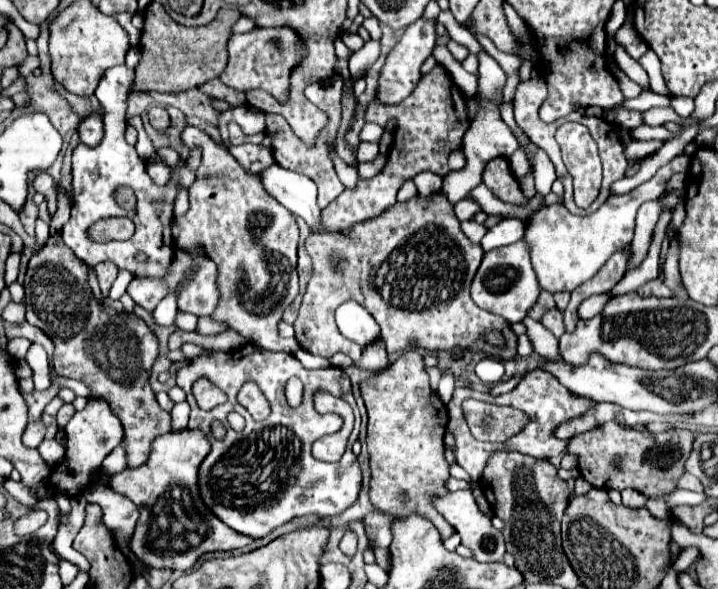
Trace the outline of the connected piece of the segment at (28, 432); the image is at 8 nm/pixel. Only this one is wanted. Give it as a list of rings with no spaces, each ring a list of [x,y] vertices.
[[[42,419],[27,424],[25,432],[23,432],[23,444],[29,448],[37,448],[41,444],[41,440],[45,438],[45,426],[43,426]]]

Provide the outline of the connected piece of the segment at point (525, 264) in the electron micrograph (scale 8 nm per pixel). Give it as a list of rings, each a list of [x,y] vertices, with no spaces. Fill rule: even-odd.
[[[519,240],[513,246],[501,246],[499,252],[485,252],[483,262],[473,278],[471,292],[473,292],[473,300],[477,302],[479,308],[499,314],[507,322],[521,322],[527,316],[533,302],[537,300],[535,294],[529,294],[525,290],[527,286],[537,286],[537,296],[539,296],[539,282],[531,268],[529,250],[525,246],[525,240]]]

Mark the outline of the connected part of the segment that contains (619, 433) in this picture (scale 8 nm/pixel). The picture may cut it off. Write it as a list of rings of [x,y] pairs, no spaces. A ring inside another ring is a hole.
[[[605,422],[599,428],[577,434],[567,446],[567,452],[577,456],[581,476],[595,488],[635,488],[645,496],[661,496],[675,490],[677,480],[681,478],[681,468],[691,452],[693,438],[695,434],[691,430],[683,430],[683,436],[679,432],[653,434],[647,430],[637,432],[635,428],[625,428],[617,422]],[[615,456],[623,458],[623,468],[613,466]]]

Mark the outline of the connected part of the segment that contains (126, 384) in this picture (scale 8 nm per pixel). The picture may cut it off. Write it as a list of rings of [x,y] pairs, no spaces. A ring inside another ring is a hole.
[[[53,234],[45,246],[33,254],[27,266],[23,282],[25,318],[53,340],[55,370],[59,376],[85,382],[93,390],[93,398],[105,398],[109,402],[113,414],[125,428],[127,466],[137,468],[147,462],[153,438],[171,432],[171,414],[157,404],[149,386],[151,366],[159,356],[159,344],[141,318],[117,312],[109,306],[105,308],[93,296],[87,274],[89,266],[61,242],[59,234]]]

